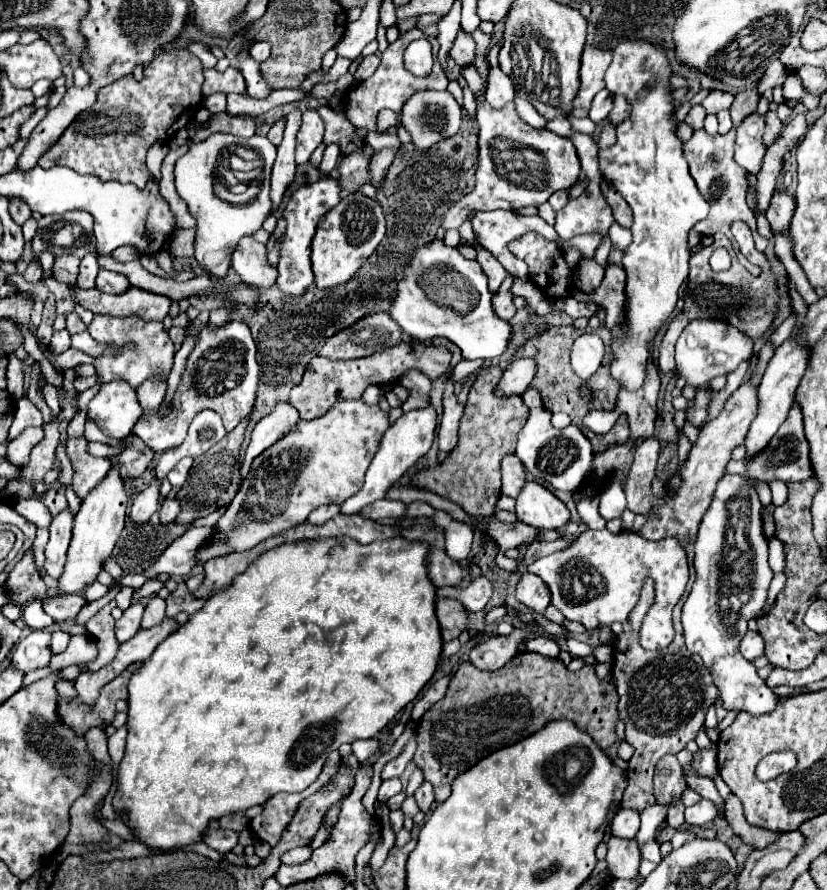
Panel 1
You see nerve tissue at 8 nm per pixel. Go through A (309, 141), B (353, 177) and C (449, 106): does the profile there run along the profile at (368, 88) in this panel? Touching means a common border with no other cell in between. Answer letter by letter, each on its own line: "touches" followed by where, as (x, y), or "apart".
A: apart
B: touches (370, 145)
C: touches (416, 92)

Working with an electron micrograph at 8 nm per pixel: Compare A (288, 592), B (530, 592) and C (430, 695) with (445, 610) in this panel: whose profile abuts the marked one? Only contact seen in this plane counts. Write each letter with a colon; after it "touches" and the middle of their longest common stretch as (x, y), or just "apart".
A: touches (438, 620)
B: apart
C: apart

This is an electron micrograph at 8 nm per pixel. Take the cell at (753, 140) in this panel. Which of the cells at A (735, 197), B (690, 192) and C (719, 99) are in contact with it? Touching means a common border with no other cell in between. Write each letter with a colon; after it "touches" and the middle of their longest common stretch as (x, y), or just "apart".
A: touches (733, 154)
B: apart
C: apart

